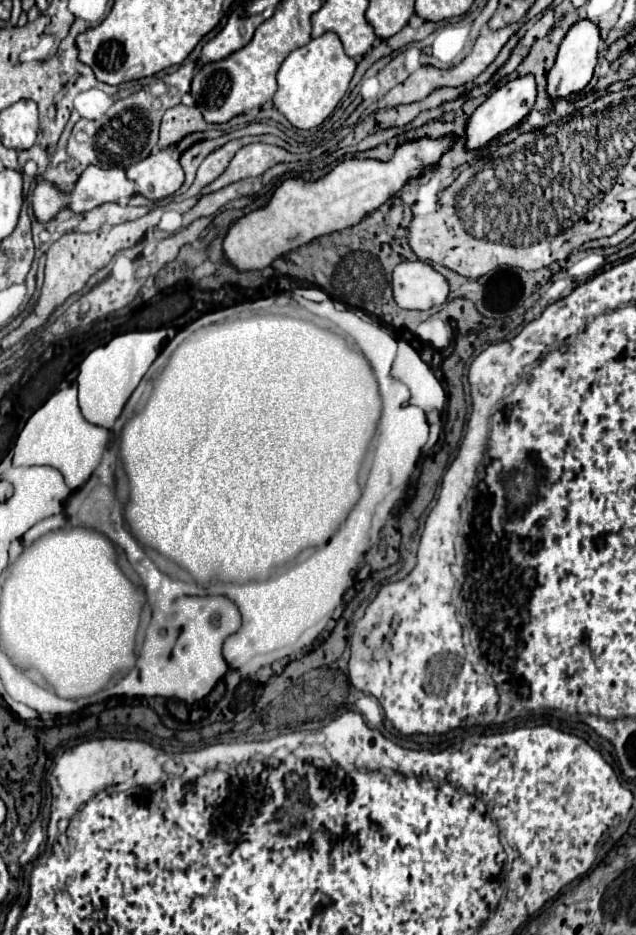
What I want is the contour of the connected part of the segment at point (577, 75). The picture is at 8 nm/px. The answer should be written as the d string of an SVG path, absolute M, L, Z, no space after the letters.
M579 21L575 23L569 33L565 35L563 43L559 45L559 53L557 53L557 61L555 65L549 69L547 73L547 97L551 101L563 99L571 93L581 91L593 75L593 69L597 65L597 53L601 49L601 37L599 37L599 29L591 23L591 21Z

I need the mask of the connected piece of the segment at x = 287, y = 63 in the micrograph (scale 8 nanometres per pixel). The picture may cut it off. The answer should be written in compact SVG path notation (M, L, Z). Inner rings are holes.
M327 31L307 45L295 49L281 65L277 73L277 93L273 103L285 119L297 129L319 127L337 107L341 97L347 93L355 73L355 61L345 55L337 33Z

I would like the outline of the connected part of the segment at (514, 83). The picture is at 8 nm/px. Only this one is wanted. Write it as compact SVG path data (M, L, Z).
M517 77L507 81L503 87L499 87L493 95L487 97L487 101L483 105L479 105L473 115L469 117L467 125L465 125L465 135L467 135L467 143L465 149L467 151L477 151L481 147L485 147L491 139L495 139L497 135L507 133L509 129L517 127L521 123L521 119L531 111L533 101L535 101L535 79L533 77Z

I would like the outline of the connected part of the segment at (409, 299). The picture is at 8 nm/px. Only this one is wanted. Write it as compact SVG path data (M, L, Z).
M423 261L399 263L393 269L393 297L401 309L427 311L445 303L449 285Z

